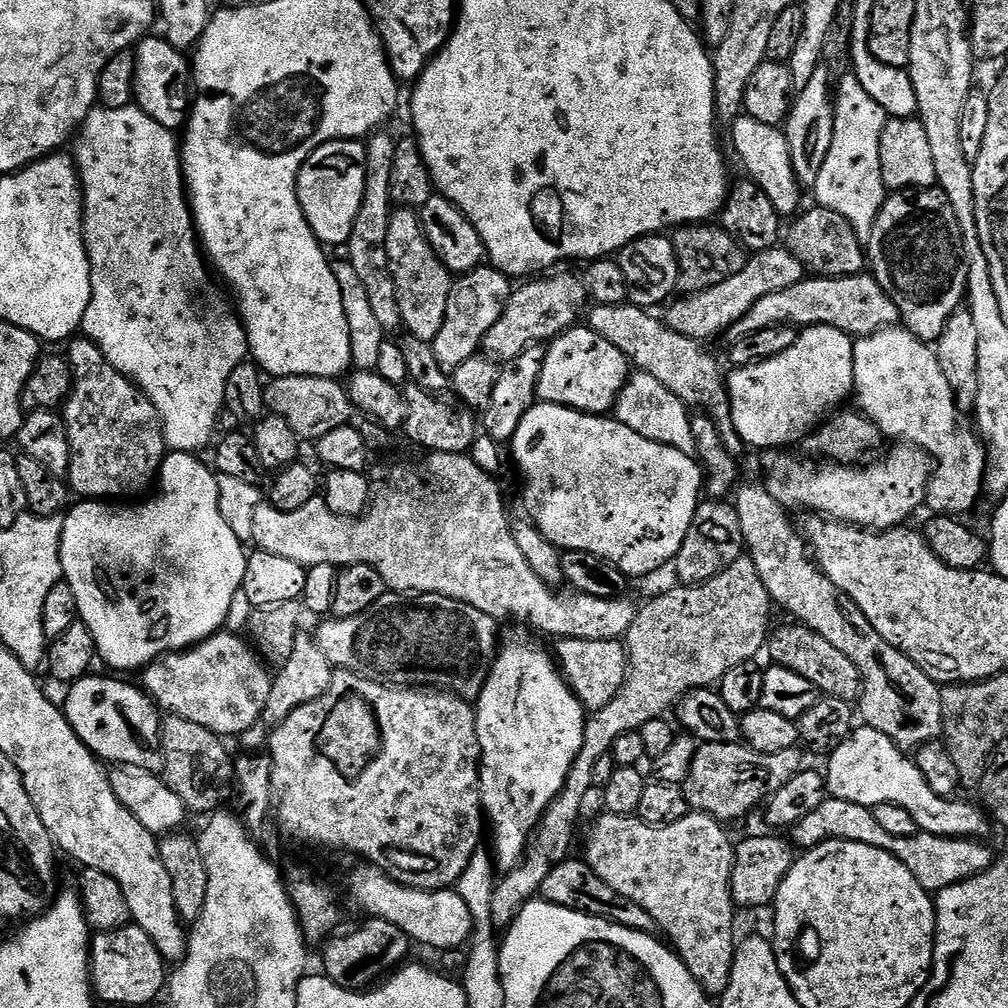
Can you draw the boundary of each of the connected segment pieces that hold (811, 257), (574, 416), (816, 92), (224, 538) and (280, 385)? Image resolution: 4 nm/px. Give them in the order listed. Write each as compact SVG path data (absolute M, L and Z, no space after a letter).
M820 205L812 206L812 209L804 212L797 215L791 221L792 226L785 231L784 246L788 252L794 254L800 264L813 275L861 275L866 266L866 250L846 218Z
M537 402L532 409L522 418L514 438L510 441L512 456L524 475L524 504L528 507L527 515L531 517L540 533L557 548L568 551L584 551L592 554L608 564L612 564L624 576L648 576L651 572L659 570L663 564L671 565L676 559L678 550L686 538L686 530L690 530L690 522L694 522L696 508L702 502L702 489L704 486L703 471L695 459L688 452L677 448L671 448L665 444L654 442L650 438L642 438L642 434L634 434L630 426L622 426L615 418L609 418L604 414L593 414L590 412L579 412L566 406L557 404L545 404Z
M821 66L814 70L814 78L806 82L806 90L802 90L792 101L792 108L783 125L783 131L788 138L790 161L797 182L805 189L815 189L818 174L822 174L822 162L826 162L826 154L830 154L830 142L834 142L834 84L827 68Z
M169 451L160 464L158 488L161 492L153 500L145 504L132 504L136 502L105 502L102 500L84 500L73 503L67 509L63 517L64 525L60 535L60 561L64 571L63 579L68 582L77 599L79 623L85 624L94 634L96 651L101 661L105 660L112 668L117 668L117 673L128 674L131 668L143 670L149 664L155 664L157 660L168 655L169 652L182 652L185 648L194 648L202 643L208 636L214 636L224 628L224 620L228 617L230 602L234 602L234 594L244 587L244 575L246 574L246 562L249 553L244 552L245 545L226 526L226 518L222 518L222 510L218 510L218 482L217 473L211 467L208 468L200 461L199 455L191 452Z
M277 376L265 387L264 403L267 411L281 416L293 428L293 432L305 441L314 442L329 430L349 423L354 416L352 400L345 385L339 379L327 380L317 376Z

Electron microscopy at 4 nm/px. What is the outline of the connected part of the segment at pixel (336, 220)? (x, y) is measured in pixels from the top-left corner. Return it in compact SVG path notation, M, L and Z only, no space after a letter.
M332 140L306 158L296 179L296 193L302 214L321 244L347 245L354 218L358 218L358 206L362 206L365 162L366 147L360 140Z

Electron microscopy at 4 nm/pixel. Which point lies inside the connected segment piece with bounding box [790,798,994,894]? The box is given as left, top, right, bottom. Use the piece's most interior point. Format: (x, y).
(937, 861)

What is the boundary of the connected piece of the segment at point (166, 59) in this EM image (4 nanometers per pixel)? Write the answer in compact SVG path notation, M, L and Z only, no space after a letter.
M149 34L135 45L134 57L136 59L136 77L134 78L134 104L141 108L154 122L162 122L166 130L179 133L188 123L188 114L194 99L194 85L192 82L192 69L190 60L185 53L179 52L170 42L164 40L163 35Z

